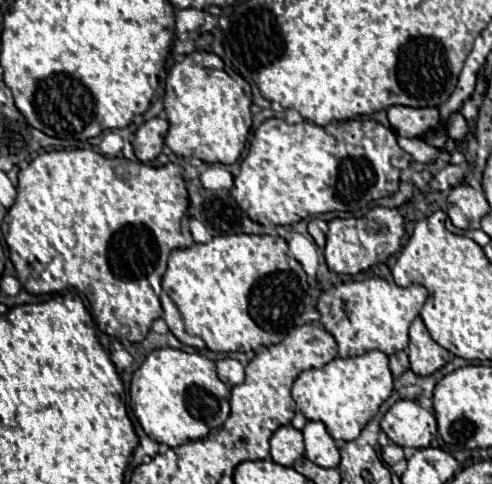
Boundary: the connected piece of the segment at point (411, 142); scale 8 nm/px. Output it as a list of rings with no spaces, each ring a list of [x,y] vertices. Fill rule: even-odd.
[[[398,137],[398,144],[401,145],[401,149],[405,153],[409,153],[415,161],[419,163],[429,163],[429,161],[435,161],[439,151],[431,145],[427,145],[422,138],[407,138],[407,137]]]

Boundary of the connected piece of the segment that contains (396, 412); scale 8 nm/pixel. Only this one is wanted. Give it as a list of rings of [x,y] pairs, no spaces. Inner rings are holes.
[[[399,399],[381,419],[381,431],[401,447],[429,447],[437,437],[435,415],[419,403]]]

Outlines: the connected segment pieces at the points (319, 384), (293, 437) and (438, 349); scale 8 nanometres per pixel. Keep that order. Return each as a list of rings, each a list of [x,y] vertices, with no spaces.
[[[367,351],[357,357],[335,357],[319,369],[303,371],[291,387],[291,395],[299,411],[309,421],[323,421],[329,435],[341,441],[353,441],[361,429],[373,419],[381,403],[393,391],[393,375],[389,371],[387,355],[381,351]]]
[[[293,425],[279,427],[271,437],[271,459],[279,465],[291,467],[305,453],[303,435]]]
[[[415,317],[411,323],[407,355],[415,375],[431,375],[449,361],[449,351],[431,339],[421,317]]]

